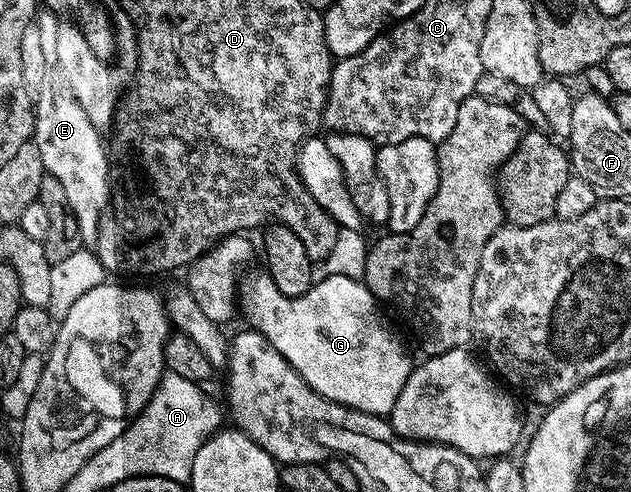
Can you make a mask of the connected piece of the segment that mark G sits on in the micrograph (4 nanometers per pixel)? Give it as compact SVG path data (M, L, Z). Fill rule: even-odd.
M260 272L245 279L239 286L239 308L241 314L247 318L246 322L252 329L260 332L261 335L279 351L281 355L291 364L293 368L307 381L308 386L315 392L319 392L325 399L331 399L335 403L343 403L345 406L351 407L353 410L363 411L365 414L375 414L378 416L388 415L393 410L395 400L402 391L403 384L407 382L413 367L413 360L410 360L409 354L402 342L395 336L394 332L384 324L379 309L380 303L374 297L364 284L364 281L347 276L339 276L338 274L329 274L325 278L314 281L311 289L301 297L283 296L279 288L276 288L274 281L271 280L267 272Z

